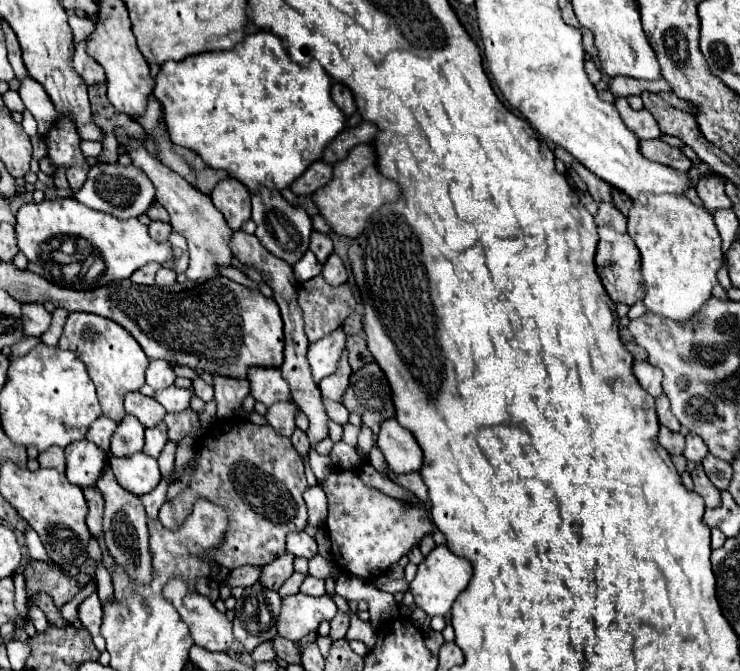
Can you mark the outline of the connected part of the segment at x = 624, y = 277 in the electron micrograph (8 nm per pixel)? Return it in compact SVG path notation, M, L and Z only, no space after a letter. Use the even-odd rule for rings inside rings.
M602 202L598 208L596 226L600 234L598 250L596 250L596 272L602 280L602 286L606 288L608 296L614 302L622 304L636 304L644 296L644 282L640 280L640 252L636 244L632 244L632 238L628 236L628 220L626 216L610 202Z

